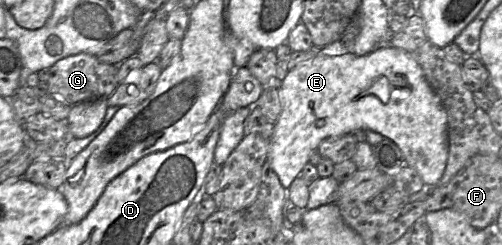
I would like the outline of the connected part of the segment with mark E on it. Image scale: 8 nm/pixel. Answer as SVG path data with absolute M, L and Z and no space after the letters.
M384 46L364 56L353 53L336 56L317 54L288 72L282 80L280 99L282 111L269 140L268 160L284 189L289 190L309 161L312 151L318 149L323 140L359 129L369 129L393 140L409 167L419 174L425 185L437 186L445 171L449 155L447 113L421 66L409 52Z

